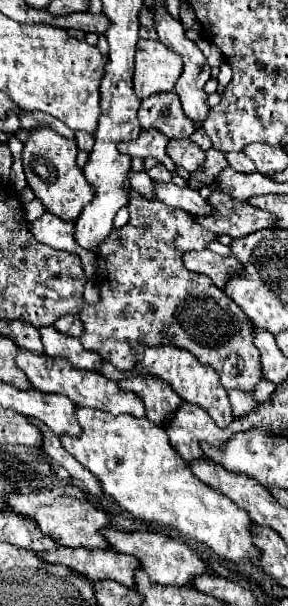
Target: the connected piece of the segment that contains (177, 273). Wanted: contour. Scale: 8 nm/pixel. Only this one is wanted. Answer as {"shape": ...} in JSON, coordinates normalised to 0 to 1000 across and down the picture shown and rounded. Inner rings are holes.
{"shape":[[[455,317],[441,343],[455,363],[427,376],[385,383],[337,416],[330,462],[351,479],[351,495],[330,505],[295,502],[274,518],[295,541],[281,568],[302,578],[337,581],[358,594],[385,597],[427,614],[455,614],[490,597],[503,568],[601,568],[677,584],[691,597],[740,604],[767,624],[767,634],[788,644],[830,640],[844,647],[872,647],[913,627],[906,584],[878,568],[878,535],[865,531],[851,515],[767,475],[733,465],[733,459],[719,459],[712,452],[656,449],[635,439],[642,416],[719,409],[719,403],[733,396],[753,396],[753,389],[691,373],[663,353],[642,353],[642,347],[573,340],[552,330],[517,333],[476,317]]]}

